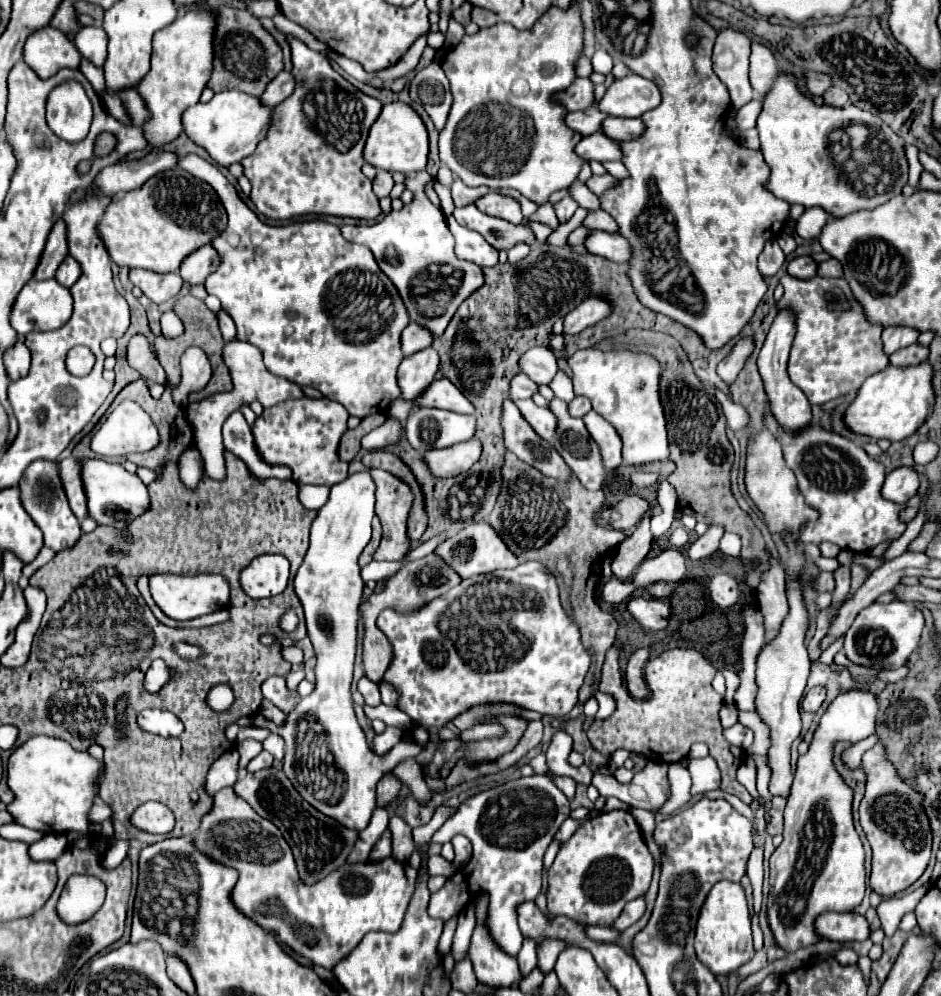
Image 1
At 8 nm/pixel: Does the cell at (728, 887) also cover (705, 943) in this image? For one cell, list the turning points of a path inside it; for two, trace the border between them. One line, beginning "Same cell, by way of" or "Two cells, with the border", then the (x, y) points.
Same cell, by way of (723, 907), (707, 937)

